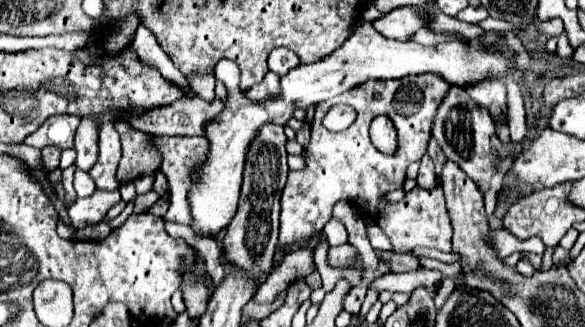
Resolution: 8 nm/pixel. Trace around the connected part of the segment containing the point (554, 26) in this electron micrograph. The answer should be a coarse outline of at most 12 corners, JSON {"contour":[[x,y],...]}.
{"contour":[[560,19],[537,21],[536,27],[550,36],[560,36],[563,22]]}

